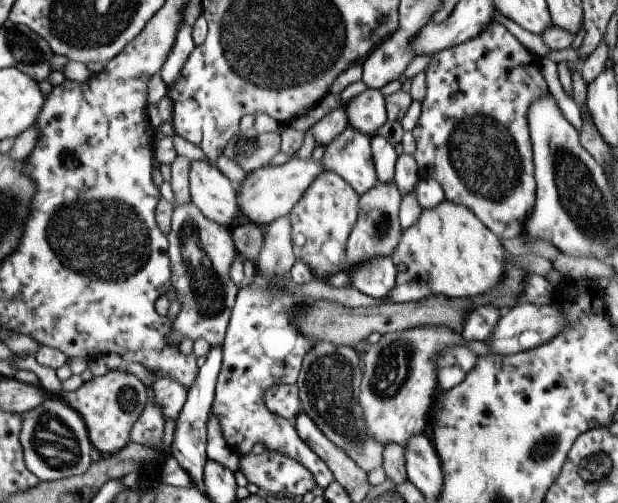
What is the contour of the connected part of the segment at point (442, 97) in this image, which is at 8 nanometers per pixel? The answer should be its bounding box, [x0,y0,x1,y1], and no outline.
[411,21,549,240]

